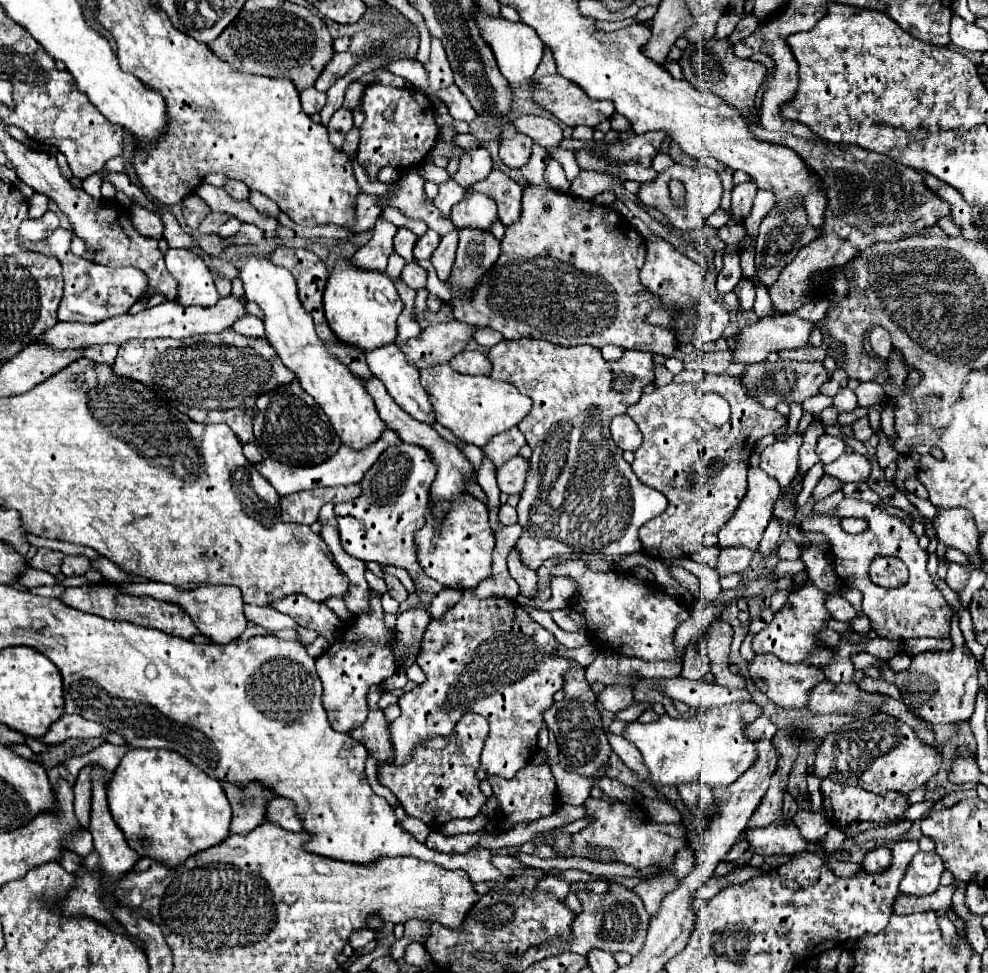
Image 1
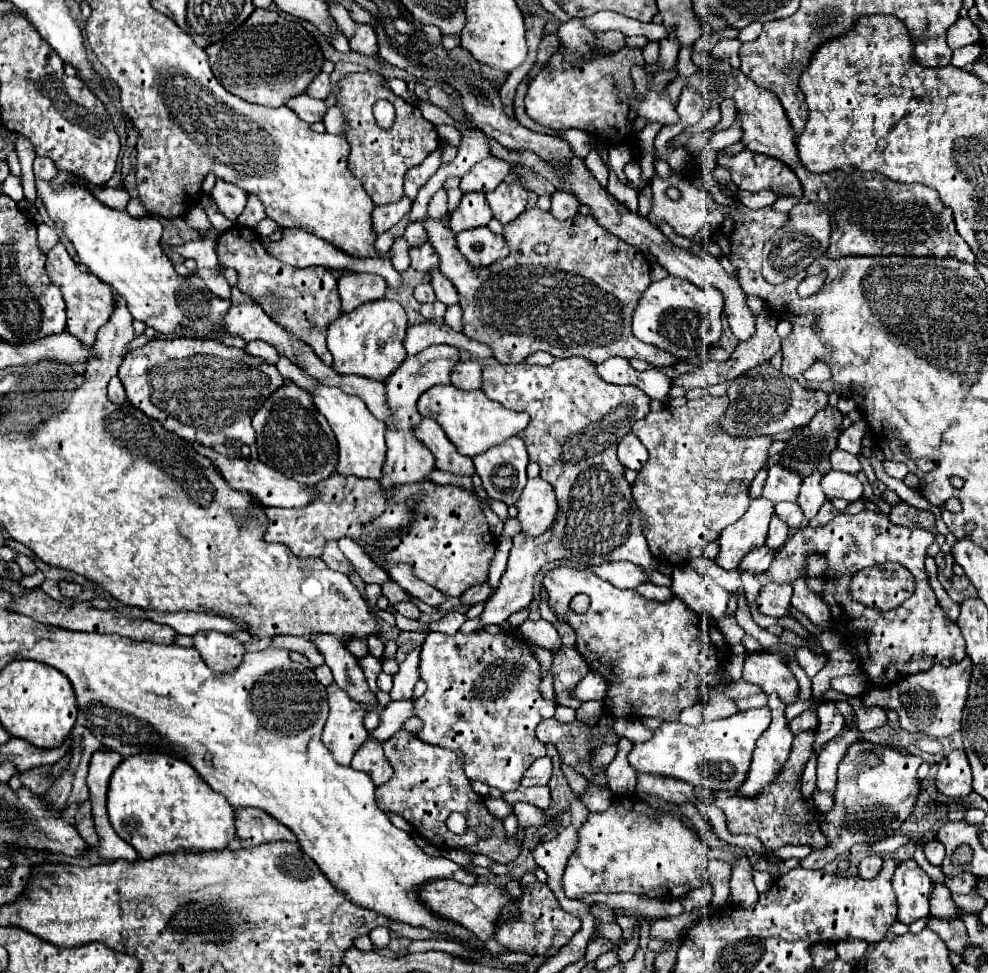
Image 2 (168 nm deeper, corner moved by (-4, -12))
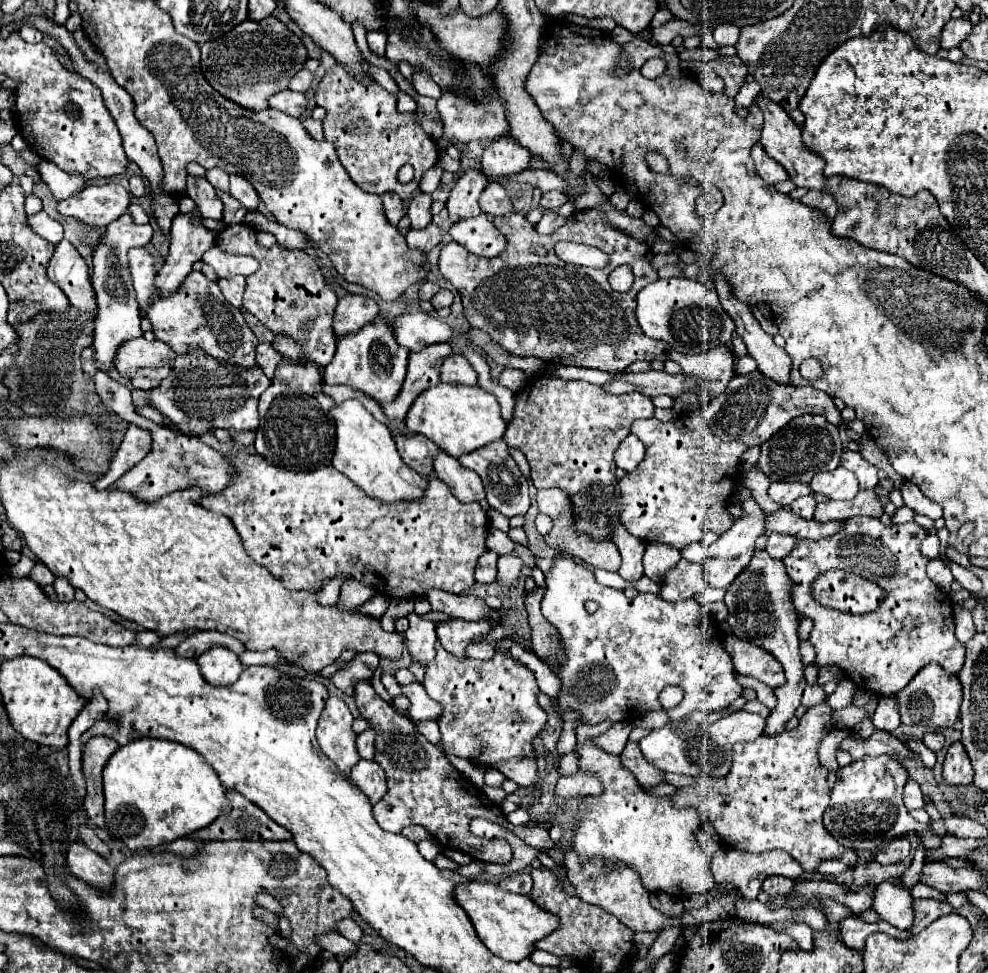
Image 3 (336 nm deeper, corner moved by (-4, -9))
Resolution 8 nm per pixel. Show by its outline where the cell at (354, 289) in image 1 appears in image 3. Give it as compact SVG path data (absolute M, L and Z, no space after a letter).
M378 314L374 320L366 322L366 326L358 332L338 338L336 354L332 362L326 366L324 384L346 384L354 390L362 390L378 402L386 402L394 400L400 392L400 386L406 376L406 364L408 350L396 342L390 318Z

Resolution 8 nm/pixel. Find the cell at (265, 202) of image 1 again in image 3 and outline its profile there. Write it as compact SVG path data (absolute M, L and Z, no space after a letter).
M230 176L230 194L248 210L254 212L258 210L258 194L254 190L254 186L250 182L246 182L246 178L242 176Z

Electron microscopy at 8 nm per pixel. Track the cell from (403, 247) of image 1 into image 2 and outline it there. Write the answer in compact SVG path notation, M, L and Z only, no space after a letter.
M412 221L412 223L408 223L404 237L408 239L408 243L410 243L412 247L418 247L418 245L426 243L428 233L426 233L426 229L424 229L424 221Z

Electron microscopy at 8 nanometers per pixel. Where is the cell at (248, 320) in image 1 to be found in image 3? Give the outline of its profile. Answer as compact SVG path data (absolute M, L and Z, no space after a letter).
M268 342L256 346L256 364L264 370L264 374L266 374L268 378L274 376L274 370L276 370L276 366L278 366L280 362L282 362L282 356L280 356Z

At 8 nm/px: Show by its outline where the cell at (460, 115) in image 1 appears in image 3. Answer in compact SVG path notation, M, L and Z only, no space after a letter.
M414 72L414 90L422 96L430 96L430 98L436 98L442 94L440 86L424 72Z

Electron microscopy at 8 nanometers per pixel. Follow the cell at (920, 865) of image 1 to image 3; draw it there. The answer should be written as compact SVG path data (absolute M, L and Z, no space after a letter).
M894 876L874 890L874 910L888 924L908 930L914 922L914 898L912 890L900 882L900 876Z

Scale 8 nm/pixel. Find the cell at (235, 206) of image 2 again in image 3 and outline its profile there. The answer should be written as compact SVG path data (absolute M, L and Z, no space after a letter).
M210 168L206 172L206 180L216 188L216 190L222 190L222 192L228 192L228 174L222 172L220 168Z

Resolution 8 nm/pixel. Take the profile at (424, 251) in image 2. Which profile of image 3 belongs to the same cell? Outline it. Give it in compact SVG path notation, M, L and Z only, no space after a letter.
M430 224L424 230L410 230L406 234L408 246L418 248L422 252L430 252L436 244L440 244L440 240L442 240L442 232L440 228L436 228L436 224Z

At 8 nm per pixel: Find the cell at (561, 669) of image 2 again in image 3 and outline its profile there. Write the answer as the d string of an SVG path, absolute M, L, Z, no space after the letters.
M538 586L534 592L526 594L526 610L528 610L530 628L532 628L532 650L536 656L540 656L542 660L554 666L564 656L564 648L558 636L558 630L554 630L552 624L540 612L542 596L544 596L544 588L538 588Z

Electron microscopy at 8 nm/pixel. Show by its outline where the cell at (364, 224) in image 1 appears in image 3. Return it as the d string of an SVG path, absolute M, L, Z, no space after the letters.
M386 194L382 196L382 202L384 202L384 214L388 218L388 222L392 226L396 226L400 222L400 218L404 216L404 206L402 206L402 200L398 196L392 196L392 194Z

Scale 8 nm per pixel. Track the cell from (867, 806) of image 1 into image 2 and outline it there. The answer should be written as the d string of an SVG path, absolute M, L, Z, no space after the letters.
M852 715L852 723L844 725L848 731L840 737L830 739L816 759L816 773L818 773L818 789L822 791L834 791L836 787L836 771L844 757L844 751L848 751L850 743L858 741L858 723L856 715Z

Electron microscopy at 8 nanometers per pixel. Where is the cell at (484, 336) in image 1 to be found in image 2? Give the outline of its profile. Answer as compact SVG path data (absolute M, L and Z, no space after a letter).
M418 323L418 325L410 325L404 337L404 347L408 351L408 355L418 355L420 351L424 351L430 345L452 345L456 349L466 349L476 357L490 357L490 347L468 339L464 333L456 333L454 329L450 329L446 323Z

